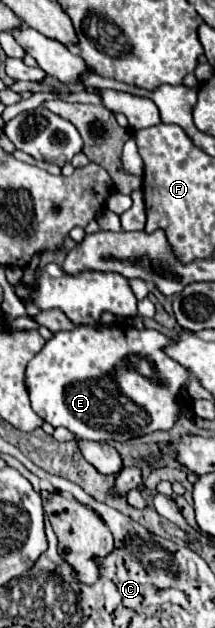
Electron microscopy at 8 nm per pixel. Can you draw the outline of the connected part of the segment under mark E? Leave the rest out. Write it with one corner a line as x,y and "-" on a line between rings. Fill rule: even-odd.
116,324
116,326
76,326
74,330
62,330
56,332
46,346
28,362
28,388
30,388
30,402
34,412
50,422
54,428
58,426
66,426
74,436
84,438
84,440
100,440
100,442
128,442
132,438
144,436
144,434
152,434
156,430
170,430
174,426
174,422
180,416
180,404
178,404
178,396
186,384
188,372
184,372
184,368
180,368
180,364
176,364
170,356
166,356
164,352
164,344
170,344
172,340
166,338
164,334
156,332
156,330
136,330
130,324

